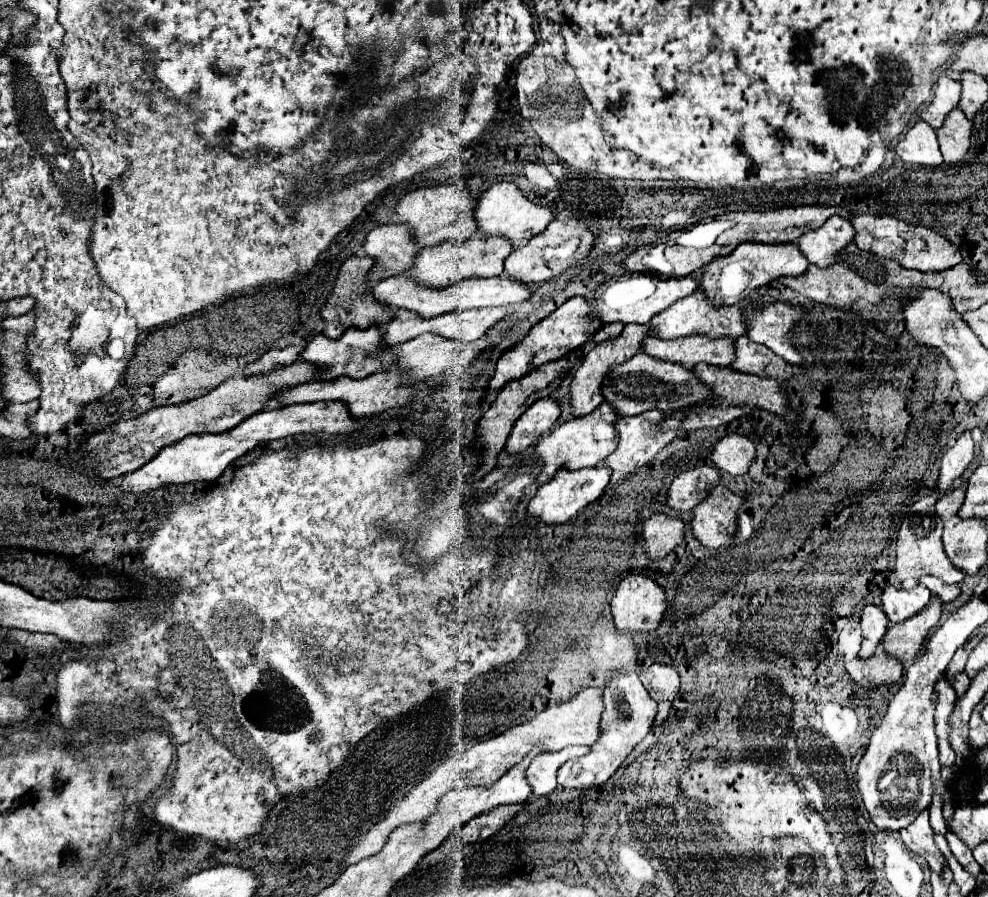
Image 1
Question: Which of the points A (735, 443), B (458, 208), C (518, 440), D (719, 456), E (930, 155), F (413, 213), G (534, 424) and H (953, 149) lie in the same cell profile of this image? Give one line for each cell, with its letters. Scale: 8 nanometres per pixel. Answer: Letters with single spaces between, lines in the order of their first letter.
A D
B F
C G
E
H

